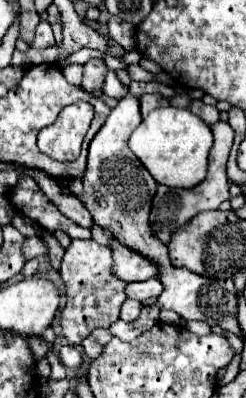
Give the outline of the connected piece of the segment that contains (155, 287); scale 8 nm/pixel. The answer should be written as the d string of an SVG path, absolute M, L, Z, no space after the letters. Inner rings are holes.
M158 278L146 280L146 282L130 282L126 286L126 296L136 300L156 300L162 294L162 282Z

